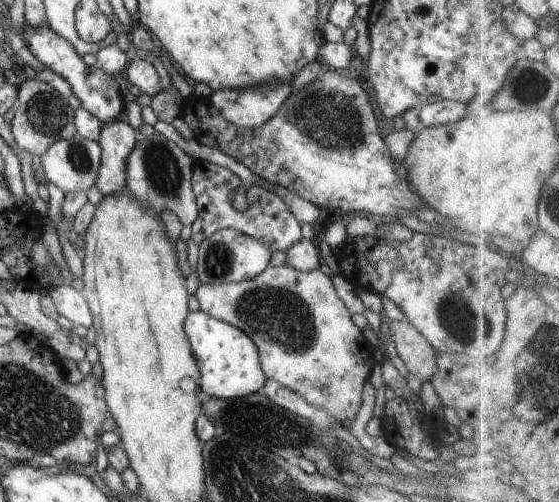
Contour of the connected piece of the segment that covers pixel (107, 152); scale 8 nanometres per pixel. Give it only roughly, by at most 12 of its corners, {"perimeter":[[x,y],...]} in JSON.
{"perimeter":[[125,119],[102,124],[95,180],[104,195],[126,187],[137,131]]}

